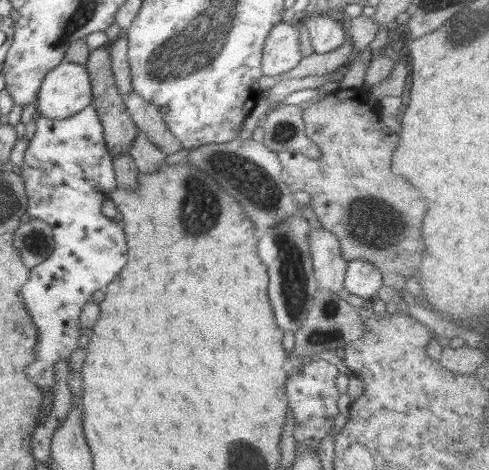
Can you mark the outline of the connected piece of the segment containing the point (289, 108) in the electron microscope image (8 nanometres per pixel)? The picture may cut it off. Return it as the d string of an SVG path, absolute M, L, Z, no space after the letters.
M279 105L269 110L263 118L264 141L272 152L300 151L311 159L318 158L318 146L305 133L303 109L299 105Z

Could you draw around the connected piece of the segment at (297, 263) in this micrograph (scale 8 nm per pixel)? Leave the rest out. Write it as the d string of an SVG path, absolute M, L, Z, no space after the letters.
M301 209L297 215L290 215L278 226L270 228L258 242L260 258L264 258L264 264L268 266L270 304L272 304L276 324L283 332L290 330L295 333L301 327L312 305L314 293L319 290L316 278L314 278L312 254L309 254L308 236L310 231L311 227L303 217Z

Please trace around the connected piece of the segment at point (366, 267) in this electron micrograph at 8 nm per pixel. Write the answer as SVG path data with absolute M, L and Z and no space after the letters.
M360 259L348 262L344 289L350 294L370 301L377 296L384 282L381 273L370 262Z

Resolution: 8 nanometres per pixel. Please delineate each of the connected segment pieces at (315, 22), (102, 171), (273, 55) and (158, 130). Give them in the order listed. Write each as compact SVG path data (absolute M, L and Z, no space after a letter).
M331 13L314 14L303 21L311 38L313 53L328 54L349 40L344 22L334 20Z
M91 104L65 119L52 120L37 115L36 130L28 142L21 169L27 196L27 217L43 220L53 230L54 251L44 262L30 270L29 280L22 288L24 305L32 317L32 322L38 326L36 358L30 366L26 366L24 372L45 396L53 394L56 385L55 364L67 360L75 352L78 348L78 338L86 331L78 318L82 307L92 300L92 294L96 290L105 290L122 271L128 259L128 246L123 223L115 222L113 218L104 216L101 211L102 203L109 198L118 181L111 154L103 137L102 123Z
M280 21L266 37L261 69L266 76L283 75L292 70L302 57L299 32L294 21Z
M134 90L123 96L123 103L138 130L142 131L166 156L183 148L180 140L170 132L155 104L144 100Z

